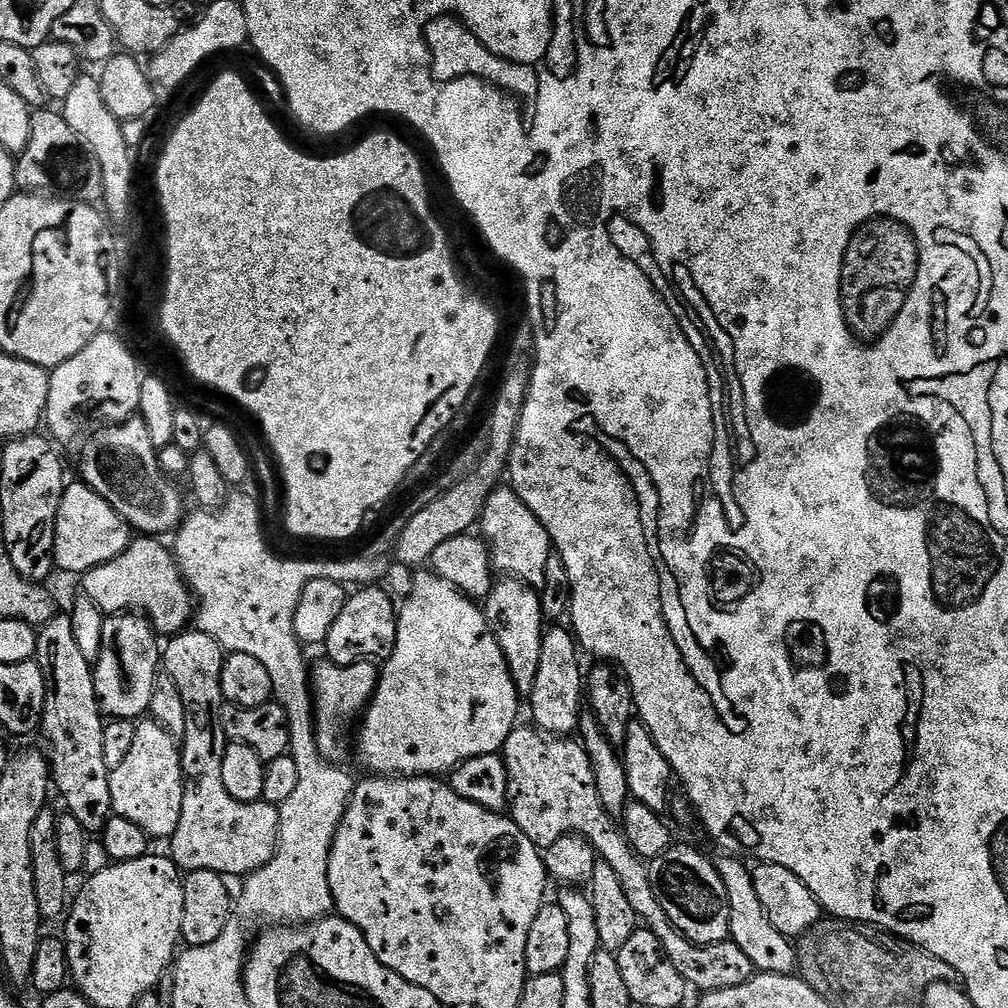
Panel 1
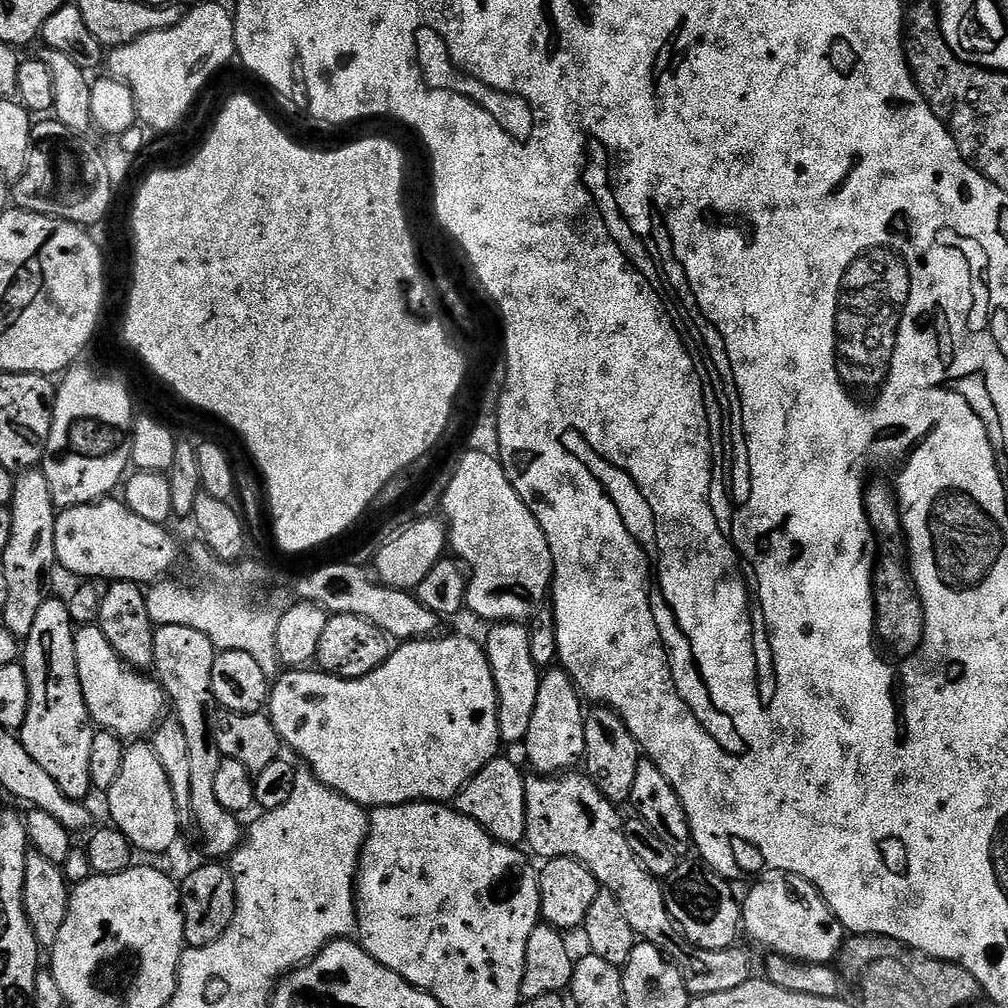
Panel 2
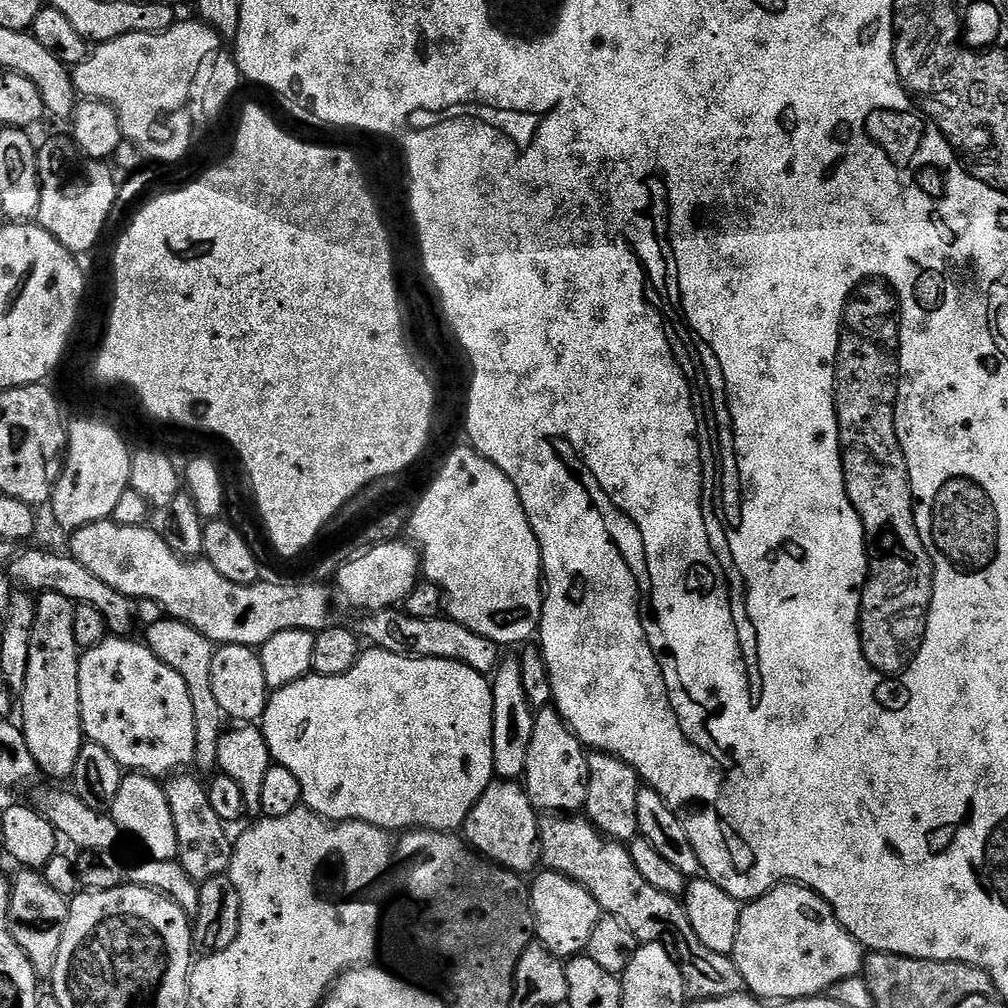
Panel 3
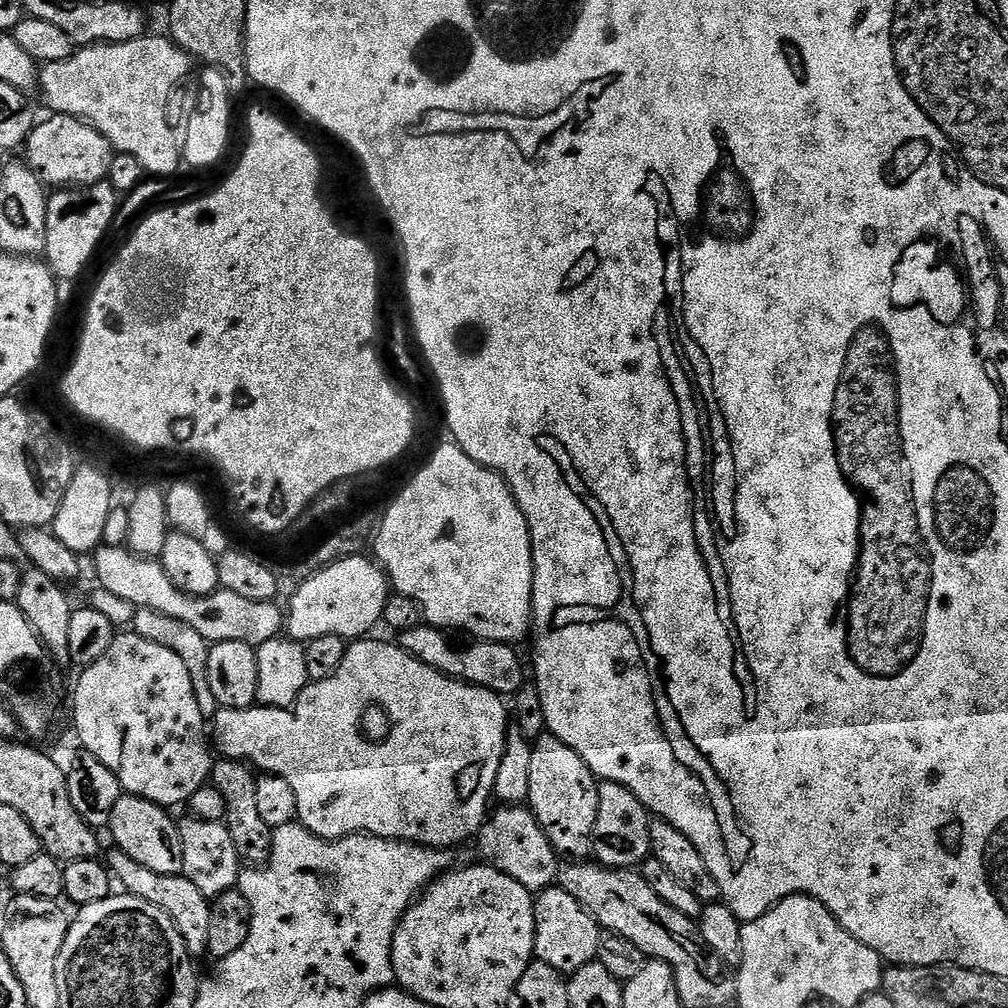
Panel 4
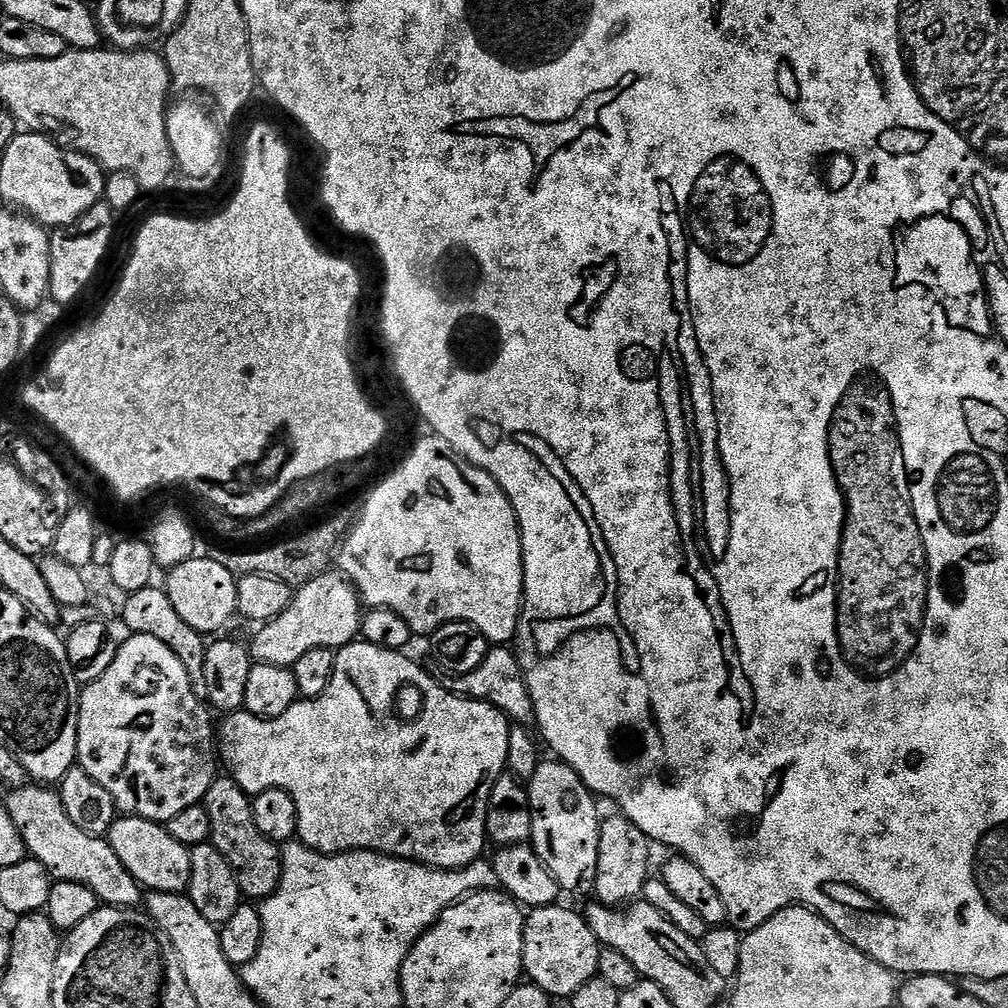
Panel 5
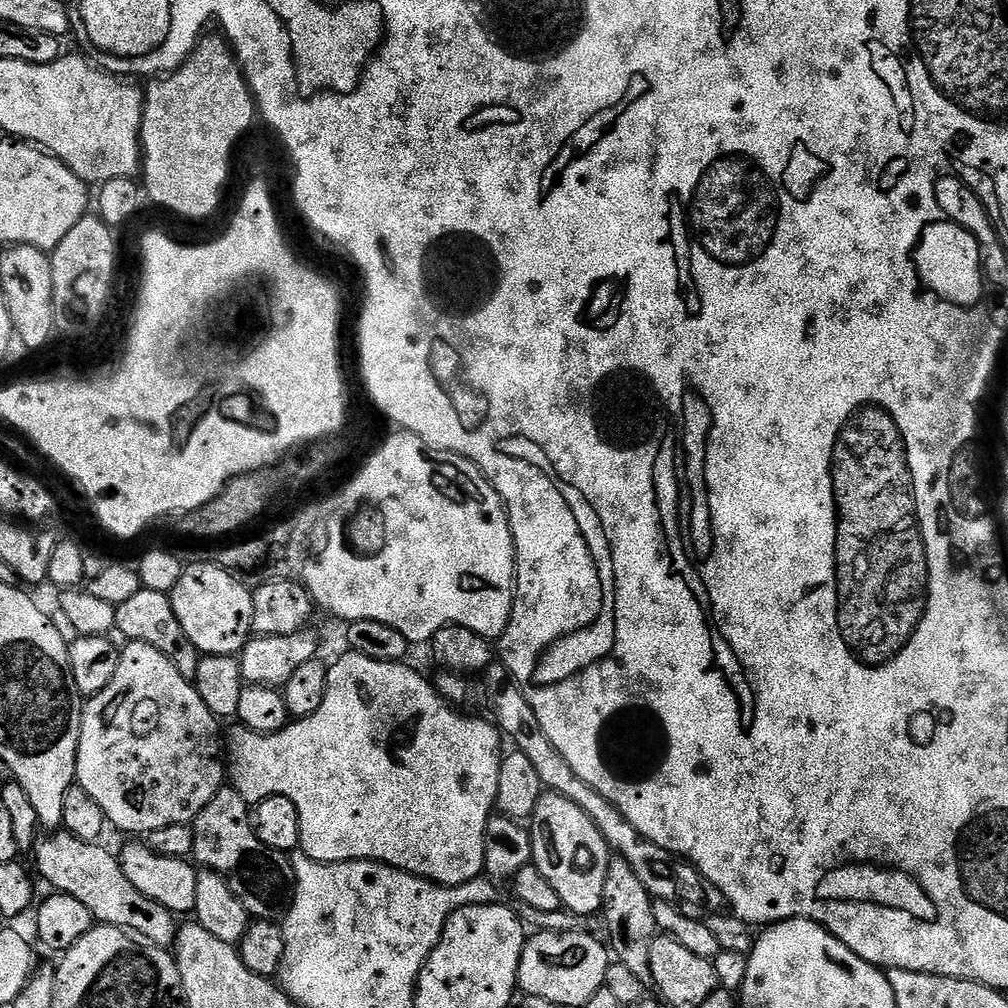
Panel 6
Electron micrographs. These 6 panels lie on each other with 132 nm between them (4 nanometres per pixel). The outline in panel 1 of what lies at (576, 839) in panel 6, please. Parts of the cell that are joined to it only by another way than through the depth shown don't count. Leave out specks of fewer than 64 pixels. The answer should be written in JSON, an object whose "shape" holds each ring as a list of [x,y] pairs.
{"shape":[[[548,626],[542,638],[542,659],[538,662],[538,678],[530,697],[531,723],[550,736],[568,738],[579,729],[582,705],[586,700],[586,676],[580,672],[581,649],[567,627]]]}

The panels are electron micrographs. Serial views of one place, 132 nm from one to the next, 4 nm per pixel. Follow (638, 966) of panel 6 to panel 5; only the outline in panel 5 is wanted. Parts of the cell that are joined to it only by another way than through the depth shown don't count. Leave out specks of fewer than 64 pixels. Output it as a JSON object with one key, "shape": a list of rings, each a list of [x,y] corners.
{"shape":[[[623,814],[605,815],[600,822],[598,838],[598,874],[594,896],[599,903],[609,908],[627,906],[643,897],[644,887],[650,878],[648,859],[653,845],[646,834],[634,826]]]}

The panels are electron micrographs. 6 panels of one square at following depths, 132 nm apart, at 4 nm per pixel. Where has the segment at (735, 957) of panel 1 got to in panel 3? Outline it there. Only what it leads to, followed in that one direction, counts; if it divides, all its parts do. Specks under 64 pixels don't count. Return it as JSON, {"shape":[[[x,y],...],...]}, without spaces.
{"shape":[[[548,814],[540,822],[540,854],[543,863],[551,871],[561,872],[577,880],[598,902],[601,913],[616,916],[635,934],[637,941],[645,944],[663,942],[670,946],[684,975],[684,987],[689,997],[697,1000],[713,1000],[723,996],[737,995],[744,988],[744,979],[731,955],[723,956],[707,946],[702,946],[698,934],[694,934],[694,926],[690,926],[690,918],[686,914],[683,903],[677,897],[666,894],[662,890],[654,890],[642,874],[638,874],[638,866],[634,866],[634,858],[630,858],[627,847],[621,841],[609,840],[604,833],[592,824],[584,814]]]}

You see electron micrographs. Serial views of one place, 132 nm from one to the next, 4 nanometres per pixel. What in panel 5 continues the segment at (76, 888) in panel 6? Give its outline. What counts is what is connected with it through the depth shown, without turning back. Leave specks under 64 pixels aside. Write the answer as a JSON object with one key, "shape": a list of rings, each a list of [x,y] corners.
{"shape":[[[29,782],[13,787],[9,792],[12,793],[6,797],[6,803],[10,818],[14,818],[14,826],[18,826],[26,842],[29,857],[42,862],[53,881],[78,882],[94,890],[97,901],[104,906],[136,908],[141,903],[140,885],[126,870],[126,866],[122,866],[107,839],[86,834],[86,830],[78,830],[70,814],[66,814],[66,806],[62,806],[62,798],[55,787]]]}

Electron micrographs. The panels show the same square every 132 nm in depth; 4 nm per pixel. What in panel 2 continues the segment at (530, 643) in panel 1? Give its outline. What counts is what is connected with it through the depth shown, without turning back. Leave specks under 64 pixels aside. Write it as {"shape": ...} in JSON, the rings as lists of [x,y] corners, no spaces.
{"shape":[[[496,622],[491,625],[482,647],[494,674],[494,686],[498,698],[498,730],[505,745],[523,745],[530,730],[530,718],[534,718],[534,706],[538,702],[538,686],[542,669],[530,655],[530,634],[520,622]]]}

